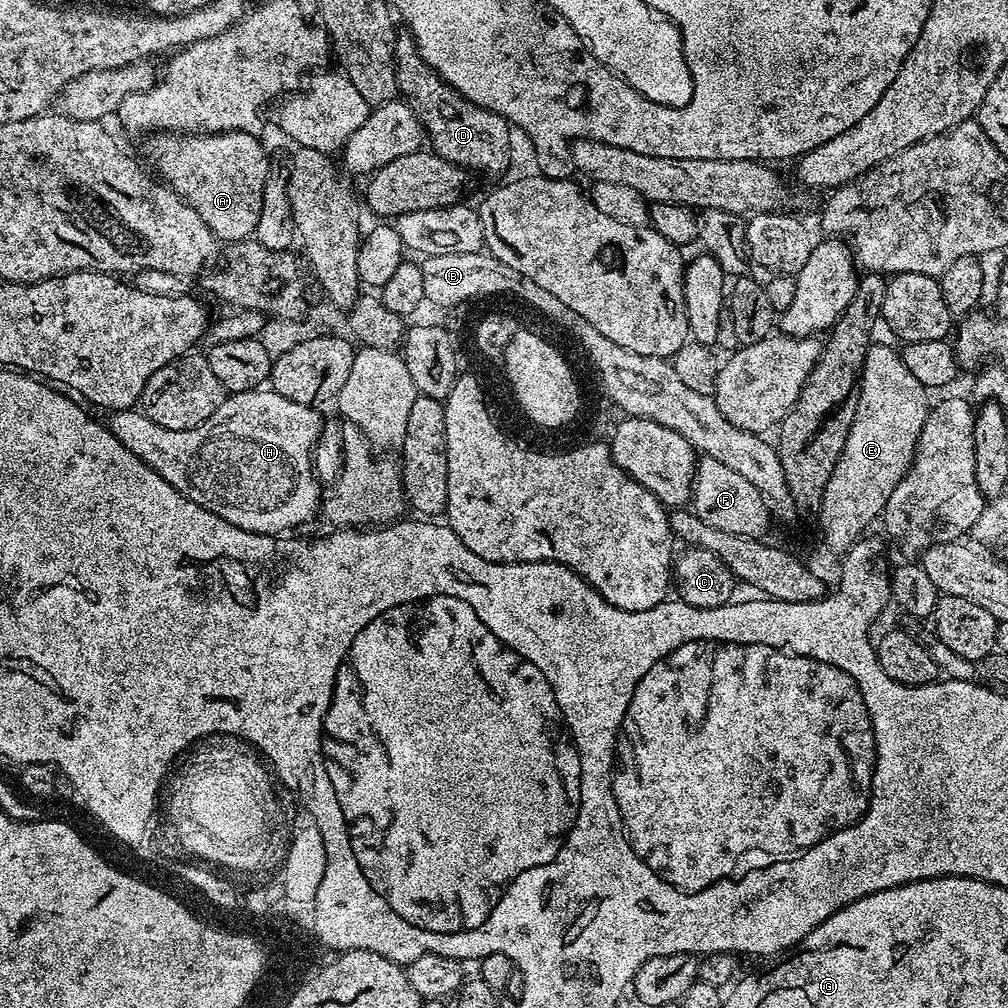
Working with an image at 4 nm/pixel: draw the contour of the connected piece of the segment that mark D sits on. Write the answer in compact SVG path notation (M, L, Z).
M400 34L396 38L396 87L399 95L414 110L426 133L427 143L436 155L454 162L469 173L481 172L484 176L496 176L509 171L510 125L507 120L464 99L464 95L450 86L422 58L411 35Z

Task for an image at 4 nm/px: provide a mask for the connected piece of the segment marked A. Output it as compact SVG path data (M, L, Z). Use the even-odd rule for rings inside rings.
M160 130L149 135L148 160L153 164L155 175L180 195L190 207L198 212L198 218L210 226L217 241L233 242L247 240L258 226L258 214L262 210L262 190L270 171L268 156L257 137L250 132L209 132L207 134L177 134Z

